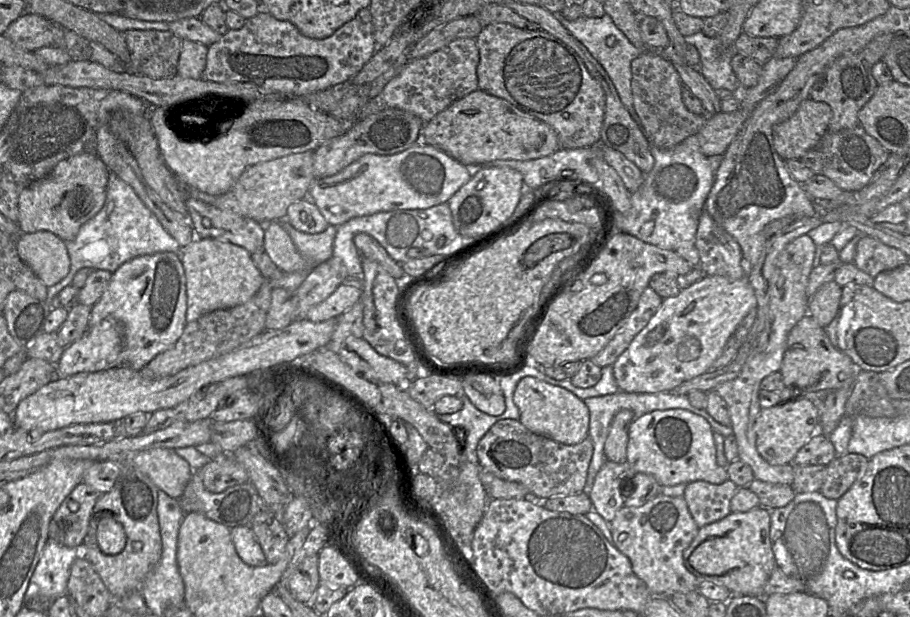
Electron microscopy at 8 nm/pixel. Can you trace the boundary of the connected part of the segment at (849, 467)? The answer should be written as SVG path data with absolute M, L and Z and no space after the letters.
M861 454L836 456L826 465L826 476L819 490L825 497L839 500L866 470L869 459Z

